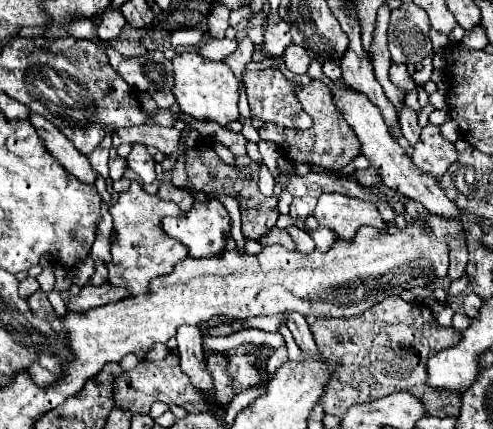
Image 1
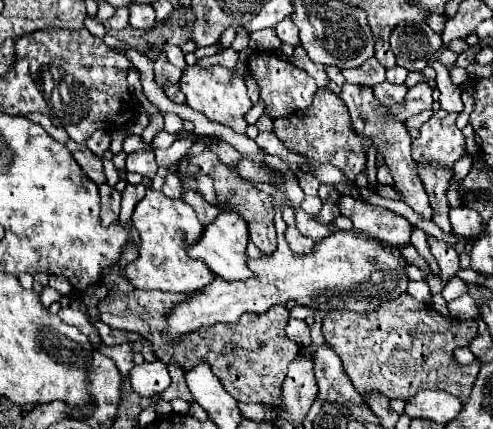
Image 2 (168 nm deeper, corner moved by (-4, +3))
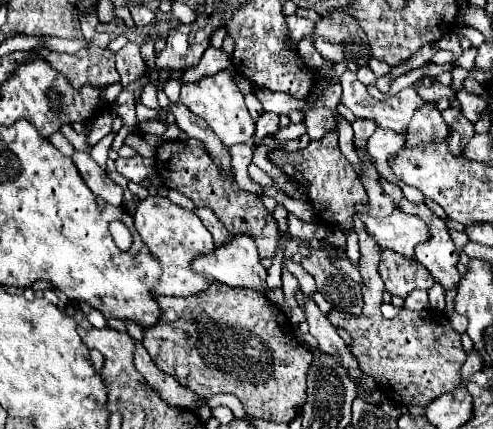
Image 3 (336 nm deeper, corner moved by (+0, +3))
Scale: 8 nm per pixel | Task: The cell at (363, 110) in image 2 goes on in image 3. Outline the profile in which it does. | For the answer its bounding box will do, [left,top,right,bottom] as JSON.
[397,198,461,290]

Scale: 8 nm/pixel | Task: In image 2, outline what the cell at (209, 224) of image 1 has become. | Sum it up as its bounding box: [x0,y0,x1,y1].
[187,212,251,280]

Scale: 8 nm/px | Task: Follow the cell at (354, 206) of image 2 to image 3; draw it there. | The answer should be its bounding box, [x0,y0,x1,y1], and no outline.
[365,208,429,256]

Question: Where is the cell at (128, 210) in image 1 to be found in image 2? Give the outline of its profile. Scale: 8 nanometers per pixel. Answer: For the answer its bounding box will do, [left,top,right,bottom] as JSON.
[123,188,213,294]

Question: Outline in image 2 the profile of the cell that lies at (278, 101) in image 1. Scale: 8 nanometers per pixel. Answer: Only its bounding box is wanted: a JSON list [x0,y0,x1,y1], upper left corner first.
[247,50,317,120]

